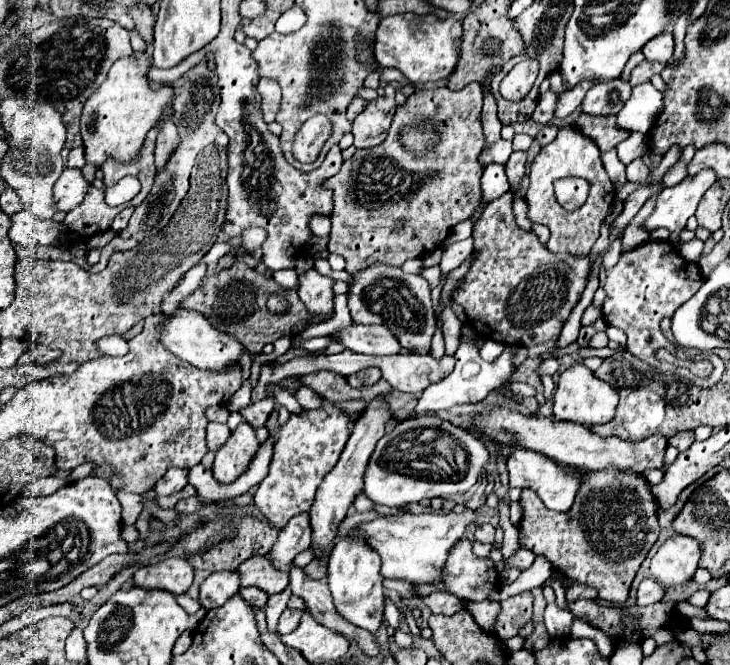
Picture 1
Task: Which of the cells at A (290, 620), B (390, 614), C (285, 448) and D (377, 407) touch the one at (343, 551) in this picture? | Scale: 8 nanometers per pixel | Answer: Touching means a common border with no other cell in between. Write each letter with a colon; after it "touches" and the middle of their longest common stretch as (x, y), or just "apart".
A: apart
B: touches (383, 607)
C: apart
D: touches (332, 547)

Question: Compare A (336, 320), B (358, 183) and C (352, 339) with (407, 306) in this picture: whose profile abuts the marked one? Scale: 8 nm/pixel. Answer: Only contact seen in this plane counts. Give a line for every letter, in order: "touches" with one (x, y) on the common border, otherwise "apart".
A: touches (349, 308)
B: touches (374, 262)
C: touches (385, 326)

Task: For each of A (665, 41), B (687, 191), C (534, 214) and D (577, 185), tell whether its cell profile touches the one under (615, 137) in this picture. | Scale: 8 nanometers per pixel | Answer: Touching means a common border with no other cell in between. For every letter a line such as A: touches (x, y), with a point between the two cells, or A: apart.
A: apart
B: apart
C: touches (587, 137)
D: apart

